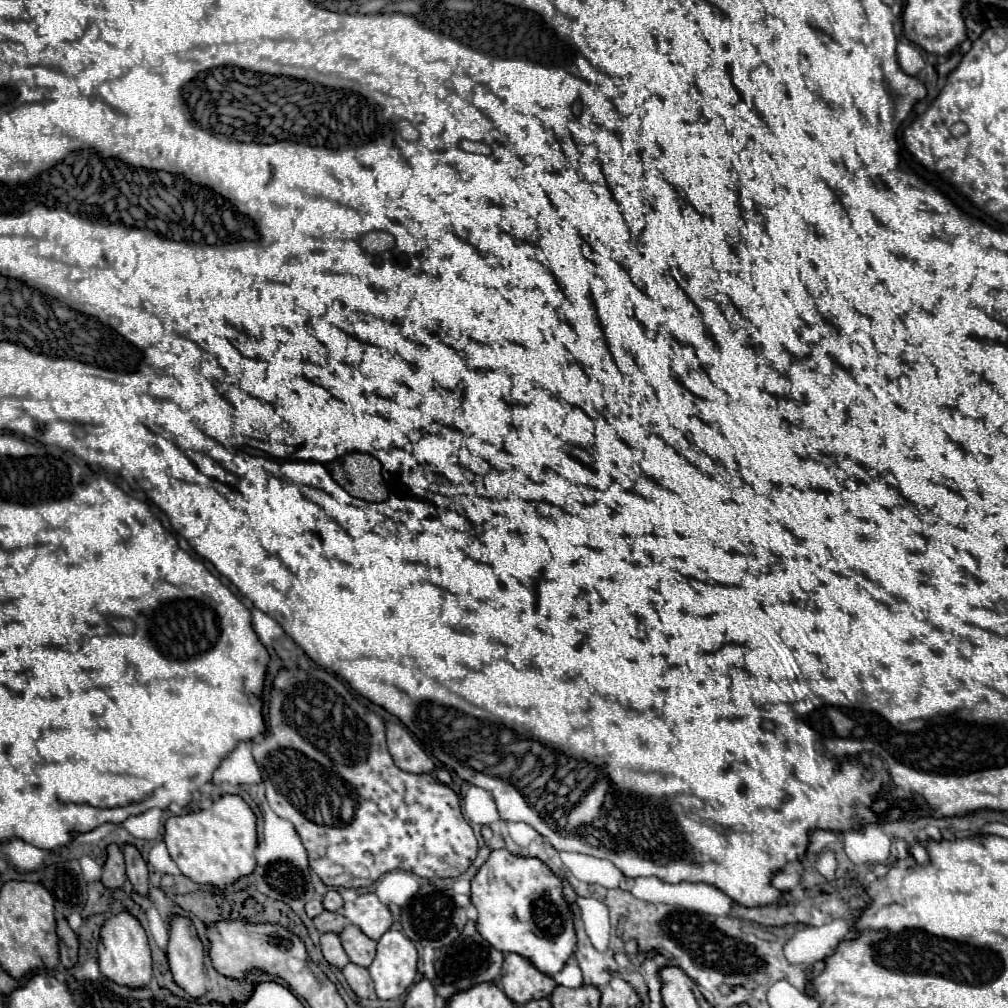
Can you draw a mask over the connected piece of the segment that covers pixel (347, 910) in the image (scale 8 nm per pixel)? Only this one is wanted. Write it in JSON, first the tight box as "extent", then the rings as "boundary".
{"extent":[341,893,393,941],"boundary":[[[363,893],[355,901],[347,901],[341,913],[375,941],[393,925],[389,907],[383,905],[375,893]]]}

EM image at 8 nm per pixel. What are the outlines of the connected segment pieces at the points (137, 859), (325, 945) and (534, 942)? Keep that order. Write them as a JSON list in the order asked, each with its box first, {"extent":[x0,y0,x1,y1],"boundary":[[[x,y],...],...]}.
[{"extent":[123,845,149,895],"boundary":[[[125,845],[123,855],[125,855],[125,865],[127,865],[127,877],[131,879],[135,891],[139,891],[141,895],[147,895],[149,871],[147,871],[145,859],[141,857],[141,851],[135,845]]]},{"extent":[321,933,349,969],"boundary":[[[323,933],[321,935],[321,951],[323,951],[323,957],[327,959],[327,963],[331,963],[339,969],[343,969],[349,963],[349,957],[347,957],[337,933]]]},{"extent":[471,849,577,975],"boundary":[[[507,849],[491,851],[471,881],[471,901],[479,911],[477,931],[503,953],[527,957],[545,975],[561,971],[577,943],[573,913],[563,897],[561,879],[539,857],[513,855]]]}]

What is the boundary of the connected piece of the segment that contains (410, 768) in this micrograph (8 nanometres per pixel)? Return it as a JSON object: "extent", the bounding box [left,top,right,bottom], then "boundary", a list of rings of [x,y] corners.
{"extent":[387,723,433,773],"boundary":[[[387,723],[387,745],[395,765],[407,773],[431,773],[433,761],[413,741],[409,729],[403,723]]]}

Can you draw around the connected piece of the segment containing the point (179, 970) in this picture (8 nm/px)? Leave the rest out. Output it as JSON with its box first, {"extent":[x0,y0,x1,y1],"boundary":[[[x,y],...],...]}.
{"extent":[167,915,207,999],"boundary":[[[183,915],[171,917],[167,959],[175,981],[193,999],[203,997],[207,991],[203,977],[203,945],[189,917]]]}

